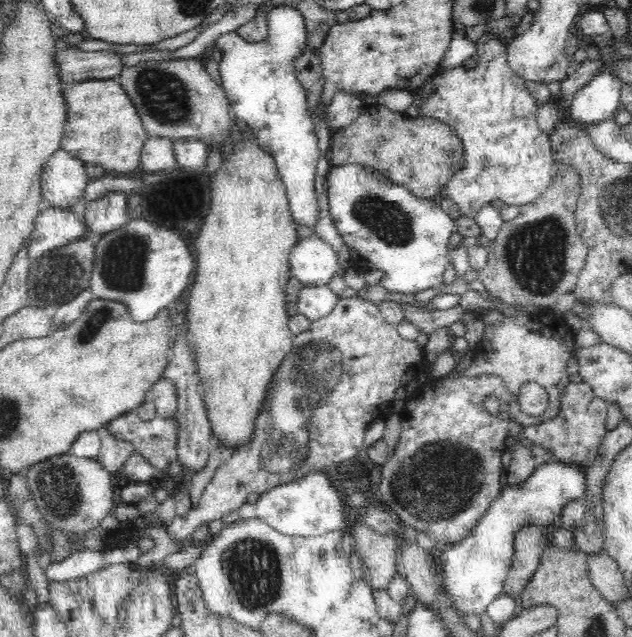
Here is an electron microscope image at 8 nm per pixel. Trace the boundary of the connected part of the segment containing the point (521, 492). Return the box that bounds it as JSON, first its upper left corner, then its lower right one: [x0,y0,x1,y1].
[444,460,587,617]

